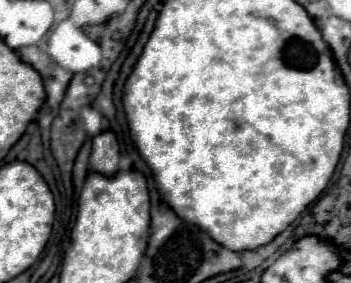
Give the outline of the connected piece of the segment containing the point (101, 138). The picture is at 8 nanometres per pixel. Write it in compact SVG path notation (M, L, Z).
M112 130L96 134L92 138L90 170L112 176L118 172L118 164L120 164L120 146L116 134Z

